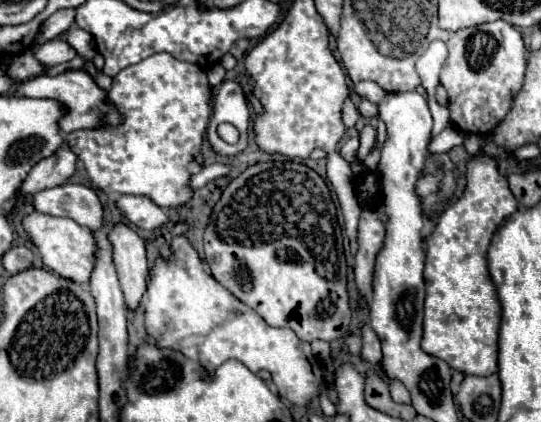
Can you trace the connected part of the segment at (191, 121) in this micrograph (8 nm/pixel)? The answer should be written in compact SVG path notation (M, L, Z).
M153 54L139 64L131 64L123 68L117 76L113 76L113 86L109 90L109 102L123 112L125 120L115 128L101 130L75 130L65 136L67 146L77 154L77 158L85 164L89 180L99 186L107 194L133 194L133 196L149 196L161 208L177 208L187 204L193 198L191 176L201 172L203 154L201 142L205 134L205 126L211 114L211 88L207 82L205 70L197 64L187 64L175 60L171 54Z

